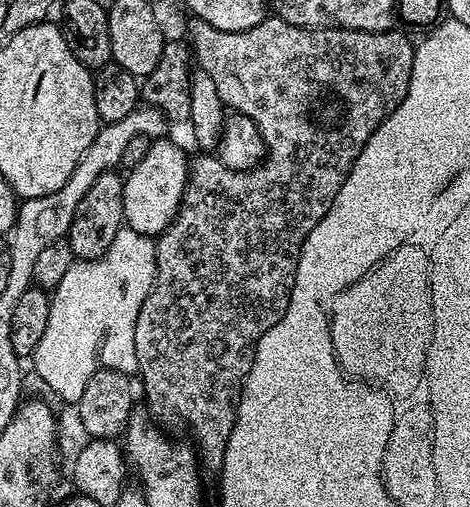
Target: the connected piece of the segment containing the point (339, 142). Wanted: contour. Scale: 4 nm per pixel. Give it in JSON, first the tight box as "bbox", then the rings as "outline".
{"bbox":[134,16,416,470],"outline":[[[265,16],[254,27],[246,31],[227,33],[210,23],[199,19],[189,20],[188,37],[194,61],[210,79],[214,79],[214,87],[218,87],[218,95],[229,110],[250,115],[258,127],[264,140],[266,156],[259,165],[252,169],[227,169],[221,165],[219,156],[200,155],[191,158],[188,167],[188,185],[180,200],[180,209],[176,217],[163,233],[155,238],[156,242],[156,278],[152,284],[152,294],[142,303],[142,311],[138,311],[138,323],[134,327],[134,351],[138,355],[138,381],[144,384],[144,397],[148,400],[147,408],[153,418],[164,421],[177,421],[180,425],[192,429],[191,440],[198,450],[198,456],[205,470],[219,470],[224,461],[226,443],[230,439],[230,431],[234,431],[234,419],[238,415],[238,403],[242,395],[242,387],[246,383],[246,375],[252,366],[256,344],[260,336],[270,327],[274,327],[284,317],[286,307],[290,303],[292,284],[296,278],[296,264],[300,258],[300,248],[304,240],[314,231],[314,227],[332,205],[338,195],[342,183],[354,167],[362,147],[374,135],[374,131],[385,121],[392,111],[400,106],[408,94],[410,75],[414,67],[416,50],[413,42],[408,42],[397,31],[387,33],[371,33],[357,29],[306,29],[303,25],[291,25],[281,17]]]}

